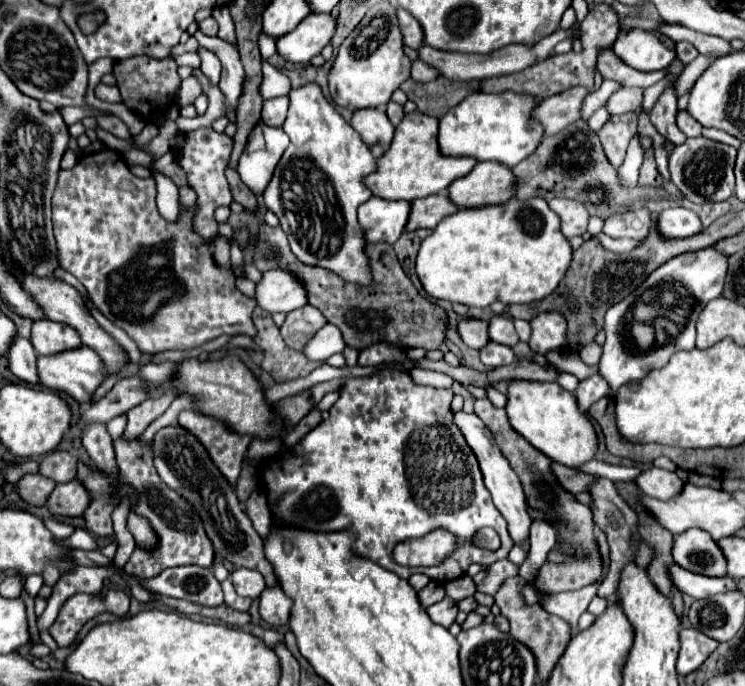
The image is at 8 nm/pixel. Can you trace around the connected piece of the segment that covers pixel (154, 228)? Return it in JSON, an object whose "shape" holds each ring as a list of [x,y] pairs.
{"shape":[[[86,154],[80,158],[78,166],[70,168],[70,170],[60,170],[58,174],[58,186],[52,198],[52,220],[54,220],[54,236],[56,236],[56,244],[58,244],[58,256],[60,256],[60,266],[70,272],[72,276],[76,276],[88,290],[90,300],[94,302],[94,306],[110,320],[114,322],[118,328],[122,328],[136,344],[142,352],[154,354],[154,352],[164,352],[164,350],[190,350],[196,346],[206,344],[212,338],[218,338],[222,334],[234,336],[234,334],[246,334],[250,338],[256,336],[256,326],[252,324],[252,310],[256,306],[256,302],[252,298],[248,298],[246,294],[242,294],[236,286],[234,286],[234,274],[232,270],[220,270],[214,264],[212,254],[208,252],[208,242],[204,238],[198,238],[196,232],[192,230],[192,214],[194,210],[186,212],[182,210],[180,220],[178,222],[168,222],[158,214],[156,208],[156,180],[150,176],[148,180],[134,176],[126,162],[122,160],[122,156],[116,154]]]}

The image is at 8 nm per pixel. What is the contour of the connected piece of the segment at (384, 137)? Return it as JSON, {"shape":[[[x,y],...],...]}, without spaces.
{"shape":[[[384,108],[356,110],[350,120],[350,126],[358,132],[360,140],[366,146],[380,144],[380,146],[388,148],[392,142],[392,136],[394,136],[394,126],[390,124]]]}

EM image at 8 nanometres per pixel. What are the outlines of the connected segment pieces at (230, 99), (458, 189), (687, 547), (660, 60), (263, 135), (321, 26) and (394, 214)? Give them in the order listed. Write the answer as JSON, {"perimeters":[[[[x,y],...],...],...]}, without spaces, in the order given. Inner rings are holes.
{"perimeters":[[[[200,30],[194,34],[194,38],[200,42],[200,46],[204,46],[206,50],[212,50],[220,62],[222,62],[222,78],[218,82],[218,88],[224,94],[224,106],[230,110],[236,110],[238,100],[242,96],[242,86],[246,80],[244,68],[240,64],[240,54],[238,48],[234,48],[232,44],[220,40],[220,38],[210,38],[206,34],[202,34]]],[[[478,162],[476,168],[450,184],[448,196],[460,208],[504,204],[516,194],[512,170],[500,162]]],[[[690,528],[688,532],[674,536],[672,556],[676,564],[690,572],[704,576],[728,576],[722,548],[700,528]]],[[[634,28],[620,32],[612,50],[632,68],[654,72],[666,70],[676,58],[676,42],[656,30]]],[[[264,122],[256,124],[248,136],[248,144],[240,156],[236,172],[254,196],[262,196],[280,156],[288,146],[288,136],[282,128],[272,128]]],[[[310,14],[292,32],[278,38],[278,54],[290,62],[310,62],[330,44],[336,32],[332,14]]],[[[372,196],[358,208],[358,222],[366,232],[368,242],[394,244],[410,216],[410,202],[390,202]]]]}

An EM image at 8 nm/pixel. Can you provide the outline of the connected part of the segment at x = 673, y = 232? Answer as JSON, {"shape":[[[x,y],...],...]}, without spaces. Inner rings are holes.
{"shape":[[[670,208],[658,214],[656,228],[666,240],[682,240],[702,232],[700,218],[686,208]]]}

